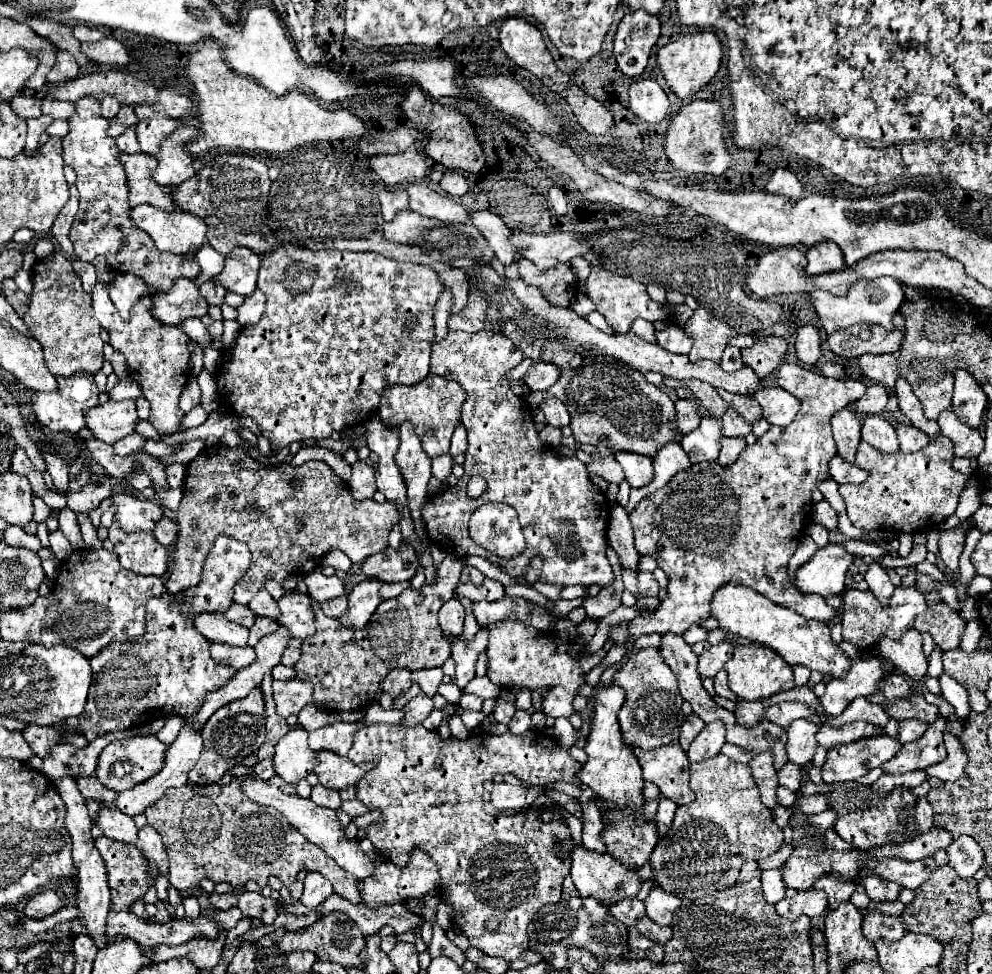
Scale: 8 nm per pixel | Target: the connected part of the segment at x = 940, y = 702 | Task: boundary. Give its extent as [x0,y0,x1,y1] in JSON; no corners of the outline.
[923,692,955,718]

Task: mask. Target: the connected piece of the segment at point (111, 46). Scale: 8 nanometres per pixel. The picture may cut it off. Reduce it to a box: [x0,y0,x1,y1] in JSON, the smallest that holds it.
[81,38,129,66]

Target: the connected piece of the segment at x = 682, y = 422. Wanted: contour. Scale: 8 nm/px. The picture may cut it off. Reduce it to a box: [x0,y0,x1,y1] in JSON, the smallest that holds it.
[669,400,699,434]

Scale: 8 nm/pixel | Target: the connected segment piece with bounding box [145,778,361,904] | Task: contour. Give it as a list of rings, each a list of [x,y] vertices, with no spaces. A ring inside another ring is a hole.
[[[233,778],[233,782],[227,786],[207,784],[207,786],[193,786],[193,788],[191,786],[171,788],[165,792],[165,796],[159,802],[155,802],[153,806],[147,808],[145,816],[147,816],[149,824],[161,834],[163,844],[169,854],[171,886],[177,890],[197,888],[203,878],[209,878],[215,884],[227,882],[233,888],[241,888],[247,880],[255,880],[263,888],[263,886],[267,886],[267,878],[271,874],[275,874],[283,882],[283,886],[289,888],[297,880],[297,874],[301,870],[305,870],[305,872],[319,872],[321,876],[325,876],[331,882],[335,894],[347,898],[353,904],[359,904],[361,900],[359,900],[359,890],[357,890],[357,878],[351,876],[349,872],[345,872],[343,868],[339,868],[319,846],[311,844],[303,834],[299,834],[287,822],[287,818],[283,818],[283,816],[279,816],[279,812],[275,812],[275,808],[263,808],[263,806],[247,800],[247,796],[243,796],[243,792],[239,788],[239,780],[241,778]]]

